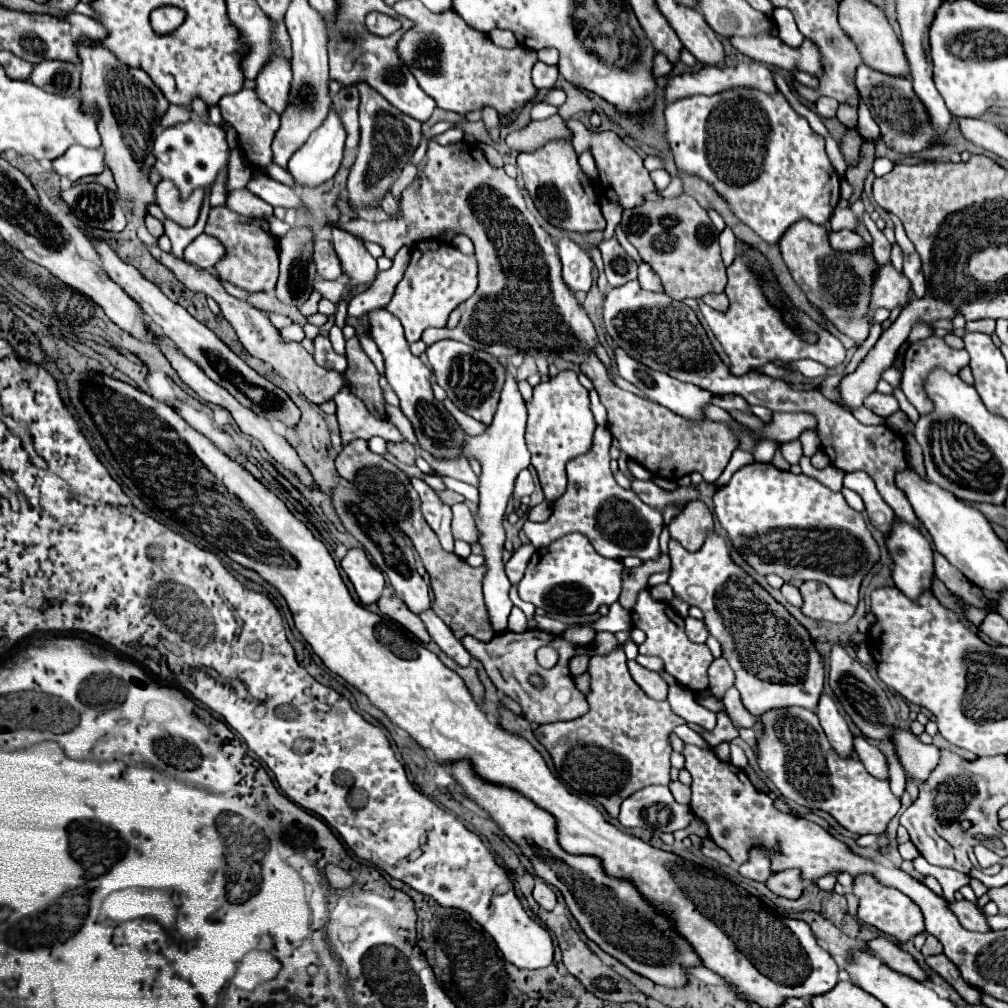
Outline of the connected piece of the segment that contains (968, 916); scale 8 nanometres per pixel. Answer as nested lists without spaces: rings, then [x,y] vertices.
[[[951,902],[949,908],[957,914],[959,922],[967,928],[967,930],[973,930],[973,932],[989,932],[989,924],[987,924],[987,918],[981,914],[981,910],[971,904],[971,902]]]

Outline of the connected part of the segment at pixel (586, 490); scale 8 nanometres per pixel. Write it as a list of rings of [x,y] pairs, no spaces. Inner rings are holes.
[[[597,426],[593,436],[593,448],[567,464],[569,486],[567,492],[555,500],[553,514],[543,524],[525,522],[523,532],[535,548],[545,548],[553,540],[565,534],[581,532],[589,538],[593,548],[603,556],[603,552],[619,552],[619,560],[627,556],[637,556],[641,560],[653,560],[659,556],[659,534],[663,530],[663,514],[649,508],[631,490],[623,490],[609,468],[611,462],[611,432],[605,426]]]

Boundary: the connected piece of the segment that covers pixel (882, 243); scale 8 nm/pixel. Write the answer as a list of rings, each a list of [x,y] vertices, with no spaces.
[[[865,214],[865,224],[867,224],[867,230],[871,234],[871,248],[873,248],[873,254],[875,254],[875,260],[879,264],[887,264],[889,262],[889,252],[891,252],[891,244],[889,240],[883,236],[883,232],[875,226],[875,222]]]

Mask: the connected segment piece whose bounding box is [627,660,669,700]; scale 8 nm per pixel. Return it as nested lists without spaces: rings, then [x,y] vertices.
[[[627,662],[627,666],[629,666],[629,672],[633,674],[633,680],[645,690],[645,694],[647,696],[651,696],[651,698],[655,698],[655,700],[665,700],[667,698],[667,684],[665,684],[665,680],[657,674],[657,672],[649,672],[649,670],[645,670],[643,666],[639,666],[637,662]]]

